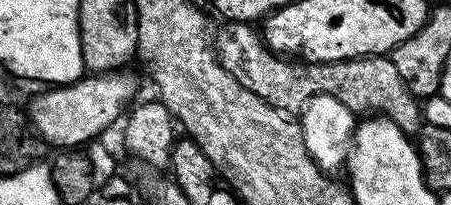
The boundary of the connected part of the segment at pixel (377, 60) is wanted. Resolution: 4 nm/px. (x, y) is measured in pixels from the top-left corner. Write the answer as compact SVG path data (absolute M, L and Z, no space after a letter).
M226 23L223 24L223 29L218 33L218 45L216 41L216 56L224 67L224 71L228 71L228 75L232 75L232 79L236 79L238 82L244 86L248 91L252 91L255 96L260 98L262 101L266 101L273 109L281 109L283 113L287 115L294 115L299 112L306 106L308 101L312 99L313 96L318 95L328 95L334 96L336 99L340 101L340 103L344 103L345 107L351 109L351 111L355 115L370 115L370 114L378 114L385 115L389 117L391 113L398 113L398 84L402 81L400 79L400 75L396 72L396 66L391 63L389 56L386 55L375 55L373 57L355 57L352 61L331 61L329 63L303 63L298 59L283 59L279 54L275 53L272 49L266 48L265 40L260 36L259 30L258 33L254 30L255 26L250 23Z

